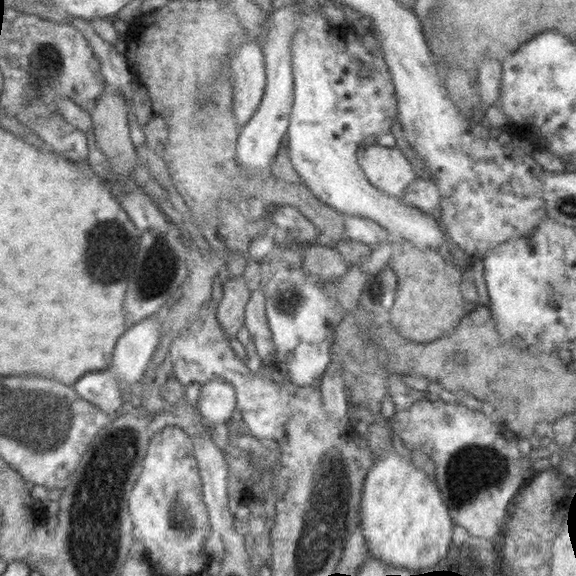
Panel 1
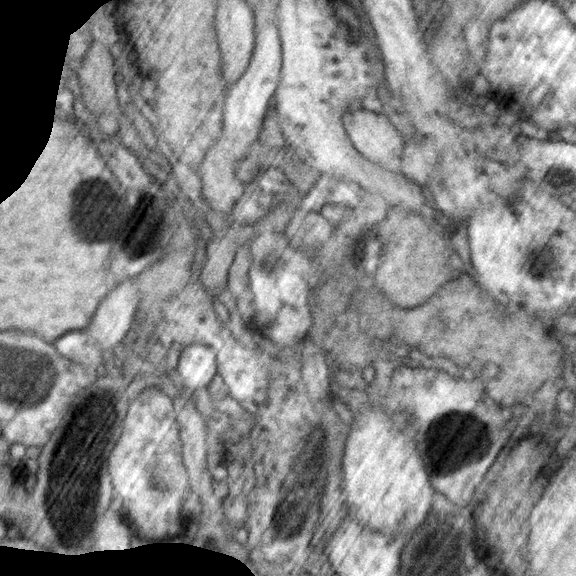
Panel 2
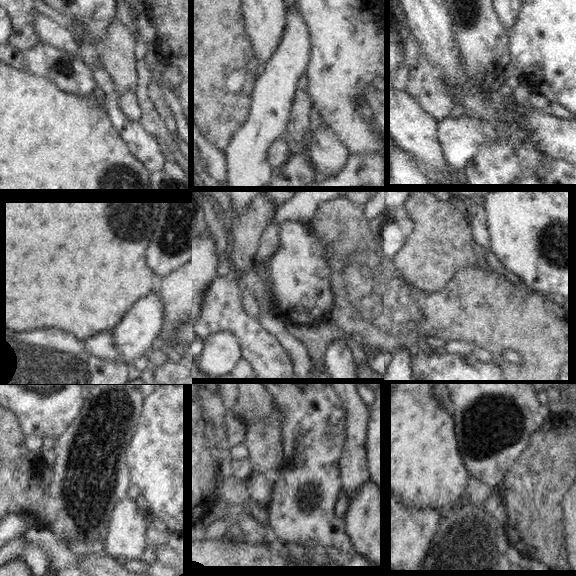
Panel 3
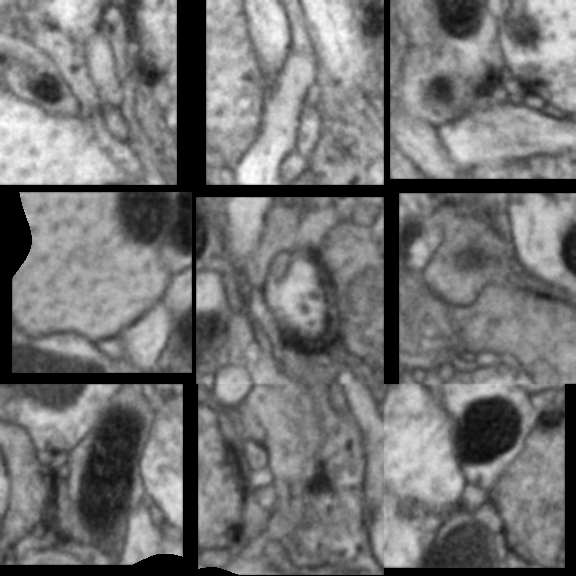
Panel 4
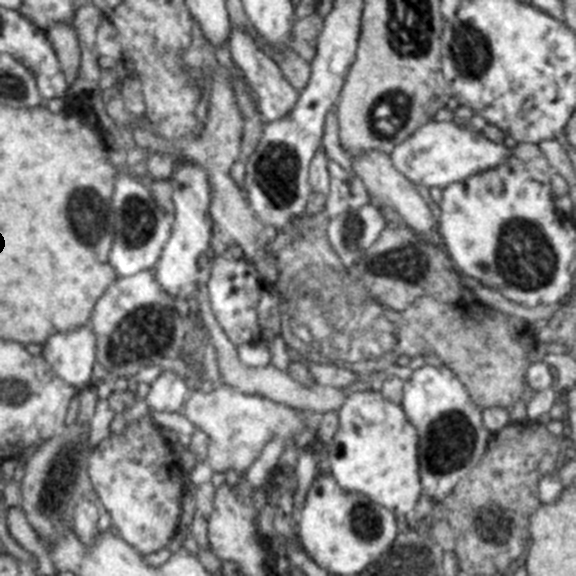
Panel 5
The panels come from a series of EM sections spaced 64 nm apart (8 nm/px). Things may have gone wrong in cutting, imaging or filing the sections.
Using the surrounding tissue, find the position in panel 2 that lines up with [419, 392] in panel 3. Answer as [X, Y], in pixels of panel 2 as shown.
[386, 409]

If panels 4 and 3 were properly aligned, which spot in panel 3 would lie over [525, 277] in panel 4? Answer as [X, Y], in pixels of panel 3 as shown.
[498, 265]

